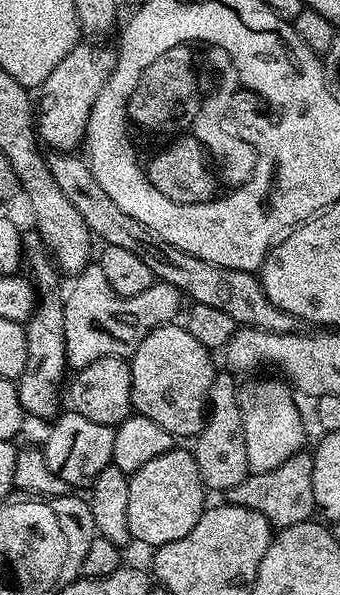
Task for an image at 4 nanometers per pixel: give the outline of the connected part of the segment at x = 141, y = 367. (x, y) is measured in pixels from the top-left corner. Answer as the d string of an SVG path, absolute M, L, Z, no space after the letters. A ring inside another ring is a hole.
M178 323L163 324L147 335L135 348L135 353L129 357L131 366L131 406L138 415L153 418L157 426L165 426L169 434L176 438L188 436L194 438L205 426L209 411L209 390L213 386L213 378L217 365L211 361L212 353L193 334L189 334L186 326Z

